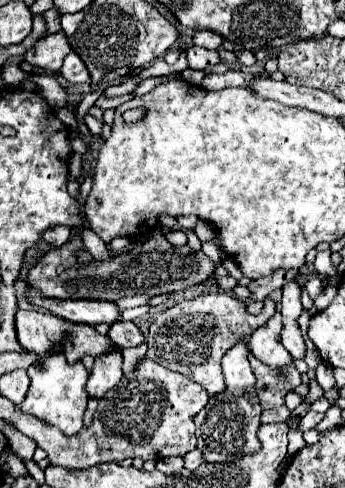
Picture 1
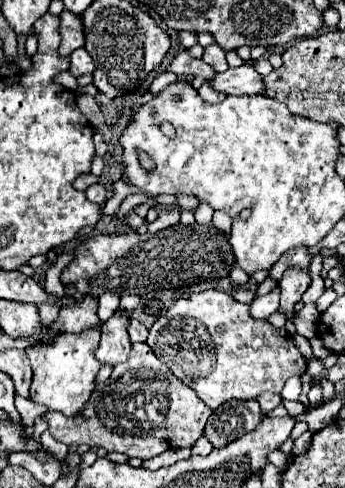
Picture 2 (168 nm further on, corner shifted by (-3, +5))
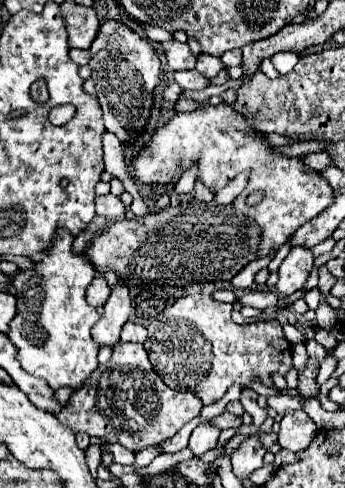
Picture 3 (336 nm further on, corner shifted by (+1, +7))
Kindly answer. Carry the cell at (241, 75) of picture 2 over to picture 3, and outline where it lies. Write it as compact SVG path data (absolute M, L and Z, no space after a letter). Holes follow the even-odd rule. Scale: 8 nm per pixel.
M191 69L191 71L177 71L175 75L175 81L183 87L183 89L205 89L209 87L209 79L205 79L197 69Z

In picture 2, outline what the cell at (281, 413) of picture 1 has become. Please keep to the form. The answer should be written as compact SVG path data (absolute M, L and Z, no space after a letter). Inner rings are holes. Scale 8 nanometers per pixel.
M263 393L263 395L257 397L257 401L259 401L259 405L261 405L261 411L263 411L263 413L269 413L269 411L275 409L277 405L281 405L281 395L277 395L277 393Z

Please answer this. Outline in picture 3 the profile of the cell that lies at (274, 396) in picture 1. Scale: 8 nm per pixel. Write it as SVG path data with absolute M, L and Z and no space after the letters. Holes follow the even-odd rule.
M195 293L179 297L167 311L147 325L145 349L157 375L175 391L195 393L203 405L217 403L231 385L261 383L273 387L273 373L287 375L293 369L291 343L281 325L273 321L237 325L231 319L233 303L215 301Z

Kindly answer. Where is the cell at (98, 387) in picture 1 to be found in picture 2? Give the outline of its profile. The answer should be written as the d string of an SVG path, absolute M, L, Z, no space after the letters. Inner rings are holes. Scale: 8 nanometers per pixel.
M113 315L107 323L103 323L101 341L95 351L95 357L99 359L99 363L115 365L127 359L131 351L127 327L129 327L129 317L123 317L123 315Z

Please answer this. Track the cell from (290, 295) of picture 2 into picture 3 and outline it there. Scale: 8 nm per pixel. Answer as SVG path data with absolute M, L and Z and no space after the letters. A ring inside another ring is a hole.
M295 247L289 251L285 261L279 267L279 281L277 281L277 293L289 295L299 289L303 289L309 273L313 267L313 253L303 247Z

